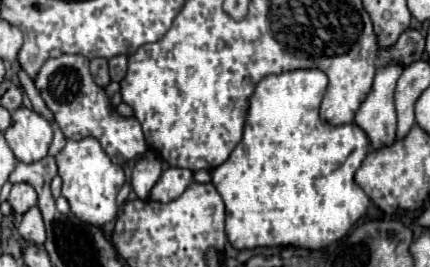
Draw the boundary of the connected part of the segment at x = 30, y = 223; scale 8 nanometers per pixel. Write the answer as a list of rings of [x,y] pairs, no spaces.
[[[32,207],[32,209],[28,209],[24,213],[22,223],[18,225],[18,233],[26,241],[30,241],[30,243],[44,245],[44,241],[46,241],[46,229],[44,229],[44,221],[42,221],[42,215],[40,215],[38,207]]]

